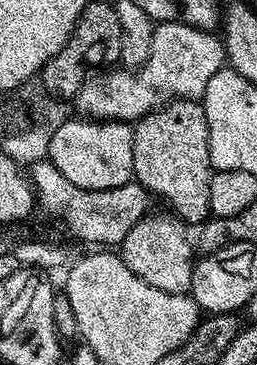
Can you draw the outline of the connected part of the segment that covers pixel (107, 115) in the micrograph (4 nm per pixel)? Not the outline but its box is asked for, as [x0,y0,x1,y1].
[76,22,226,123]

